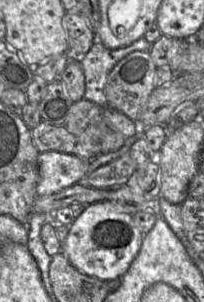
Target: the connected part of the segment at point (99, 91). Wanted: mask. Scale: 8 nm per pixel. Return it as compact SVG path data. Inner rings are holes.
M144 37L119 49L109 49L100 41L95 41L88 53L79 58L85 75L84 99L102 108L106 107L105 86L111 70L128 54L134 51L149 51L151 46Z

